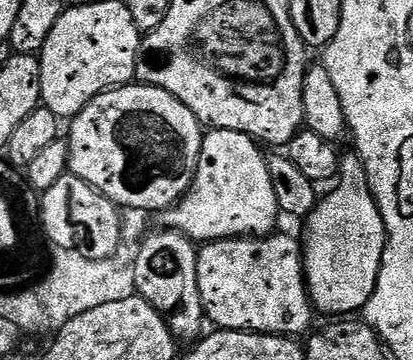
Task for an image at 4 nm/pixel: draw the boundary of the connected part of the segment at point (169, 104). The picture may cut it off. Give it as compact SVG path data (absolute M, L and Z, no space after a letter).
M127 84L105 90L100 96L93 98L69 126L69 173L99 190L119 208L127 206L130 210L161 212L177 204L194 183L196 168L200 164L204 127L184 103L160 88Z

